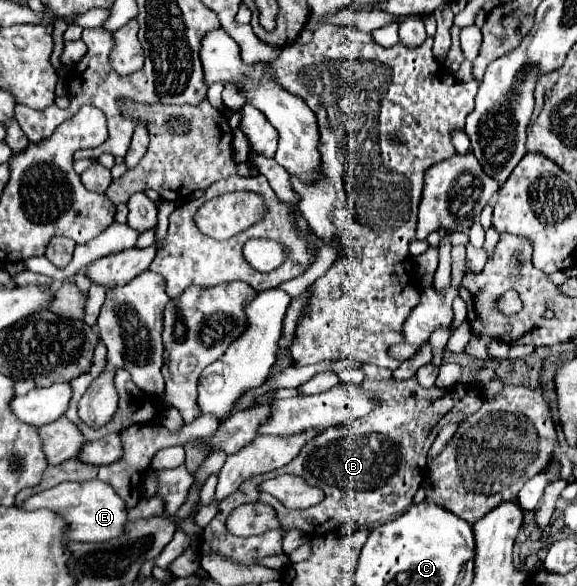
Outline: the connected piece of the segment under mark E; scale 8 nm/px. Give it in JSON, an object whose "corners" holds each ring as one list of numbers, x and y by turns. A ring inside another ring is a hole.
{"corners":[[82,481,82,483,60,483,48,491,32,495,24,509,50,509,58,515,62,515,68,525,68,539,70,541,90,541,90,543,102,543,110,539,118,539,126,535,126,523,128,523,128,509,124,499,116,495,116,491,102,481]]}

